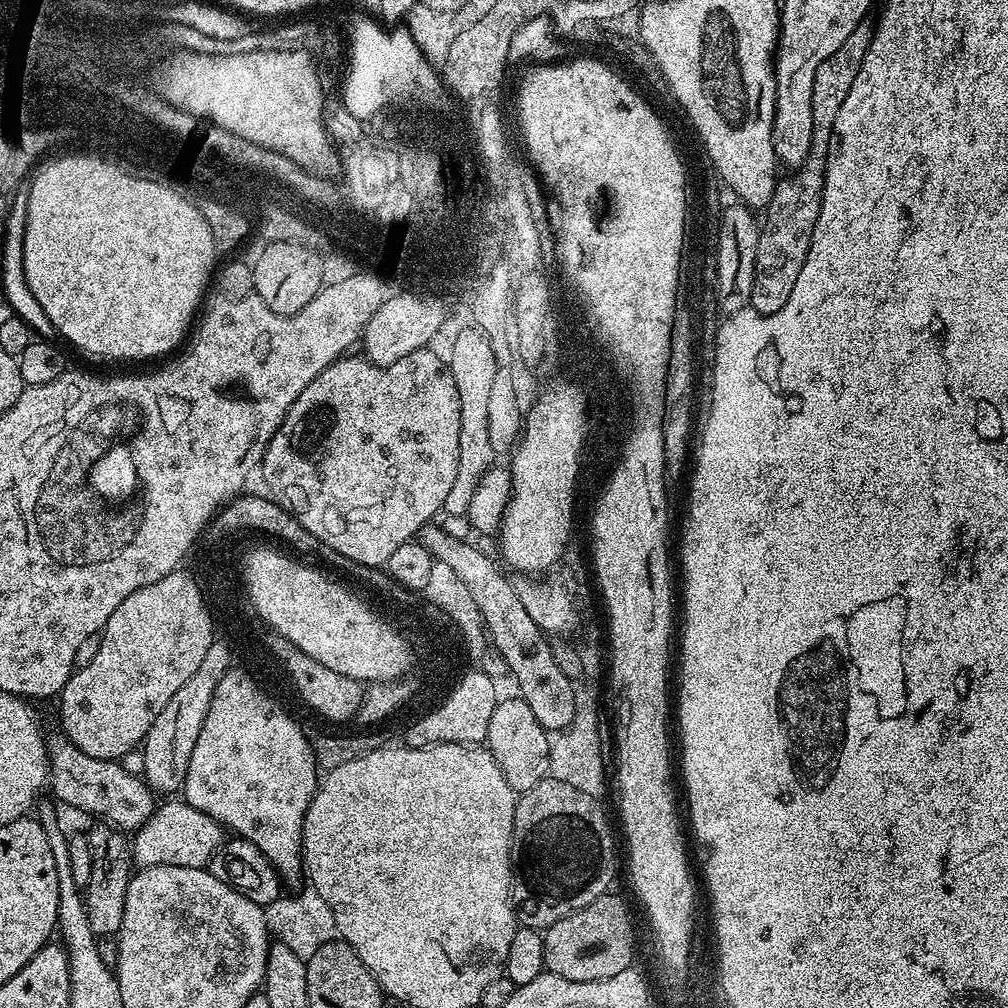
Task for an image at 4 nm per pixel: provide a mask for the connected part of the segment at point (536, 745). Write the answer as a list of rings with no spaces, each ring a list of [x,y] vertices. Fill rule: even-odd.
[[[504,698],[497,703],[494,714],[490,714],[486,747],[491,752],[494,762],[498,762],[513,792],[526,793],[549,775],[548,739],[549,733],[538,722],[538,718],[534,718],[534,710],[530,710],[530,706],[526,706],[524,700]]]

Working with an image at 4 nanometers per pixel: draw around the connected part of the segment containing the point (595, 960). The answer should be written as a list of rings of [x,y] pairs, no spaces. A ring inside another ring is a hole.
[[[612,895],[594,898],[594,902],[543,929],[544,967],[547,971],[574,982],[594,982],[614,978],[614,974],[622,974],[622,970],[633,967],[636,932],[632,929],[632,916],[623,898]]]

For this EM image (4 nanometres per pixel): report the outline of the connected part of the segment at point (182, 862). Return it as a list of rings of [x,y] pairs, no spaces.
[[[168,798],[153,811],[152,817],[137,828],[131,841],[131,857],[137,869],[150,866],[207,868],[212,855],[226,839],[225,829],[210,814],[194,810],[183,798]]]

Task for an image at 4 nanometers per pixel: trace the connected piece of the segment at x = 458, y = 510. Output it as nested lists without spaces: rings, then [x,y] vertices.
[[[470,331],[458,337],[451,354],[449,372],[454,378],[459,398],[458,471],[454,485],[446,494],[443,511],[452,516],[466,515],[470,498],[483,474],[495,463],[496,451],[488,432],[488,403],[494,376],[499,368],[491,344],[481,331]]]

